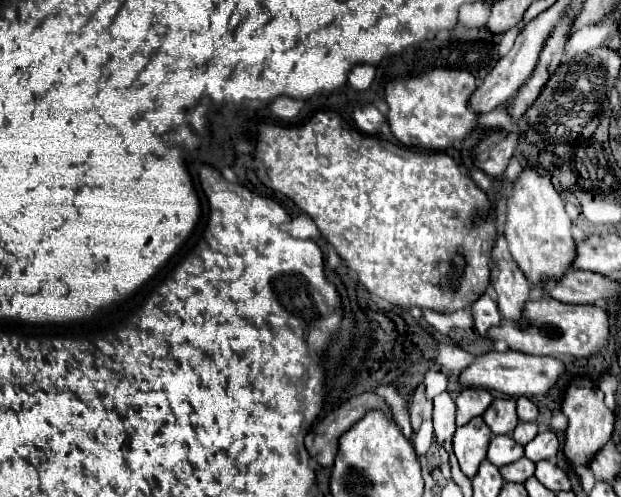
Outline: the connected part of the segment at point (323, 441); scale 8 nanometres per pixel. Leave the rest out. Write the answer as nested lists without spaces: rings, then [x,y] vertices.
[[[363,392],[359,396],[349,398],[345,404],[327,414],[305,438],[305,446],[321,466],[331,466],[335,462],[339,450],[339,438],[359,422],[369,410],[383,410],[389,418],[393,418],[391,406],[377,392]]]

